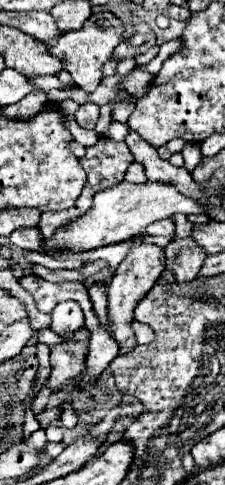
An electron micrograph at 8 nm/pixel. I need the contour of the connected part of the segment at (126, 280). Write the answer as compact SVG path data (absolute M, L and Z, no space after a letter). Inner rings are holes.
M136 236L134 238L134 248L128 252L128 256L124 258L124 262L120 264L118 272L114 274L112 282L108 284L108 318L110 318L110 336L118 342L120 346L120 354L128 354L138 342L132 330L132 322L134 322L134 308L136 304L150 292L150 288L156 284L156 280L160 278L160 274L166 268L166 256L164 250L154 246L154 244L146 244L144 242L146 236Z

